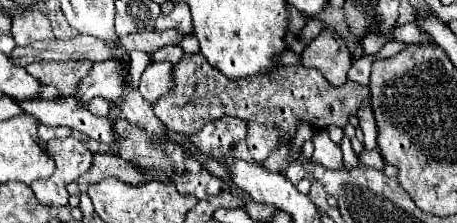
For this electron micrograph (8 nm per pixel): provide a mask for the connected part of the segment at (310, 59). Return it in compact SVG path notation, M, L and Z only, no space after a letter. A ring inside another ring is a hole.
M322 30L300 54L306 68L318 68L332 86L344 86L352 64L346 42L330 30Z

